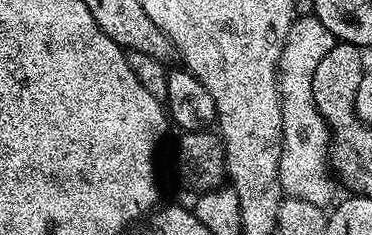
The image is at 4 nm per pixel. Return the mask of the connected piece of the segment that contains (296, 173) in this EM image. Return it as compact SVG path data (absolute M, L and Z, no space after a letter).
M316 16L298 17L289 29L285 47L281 53L279 67L279 85L281 87L281 111L283 112L283 148L279 160L279 180L282 191L288 197L307 200L322 208L334 205L331 177L331 131L324 116L313 99L311 80L315 76L315 67L319 60L331 52L335 44L333 33Z

